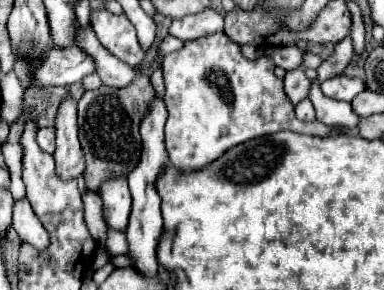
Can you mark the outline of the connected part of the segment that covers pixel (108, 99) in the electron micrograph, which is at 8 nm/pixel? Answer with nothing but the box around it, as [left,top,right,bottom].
[78,75,154,193]

